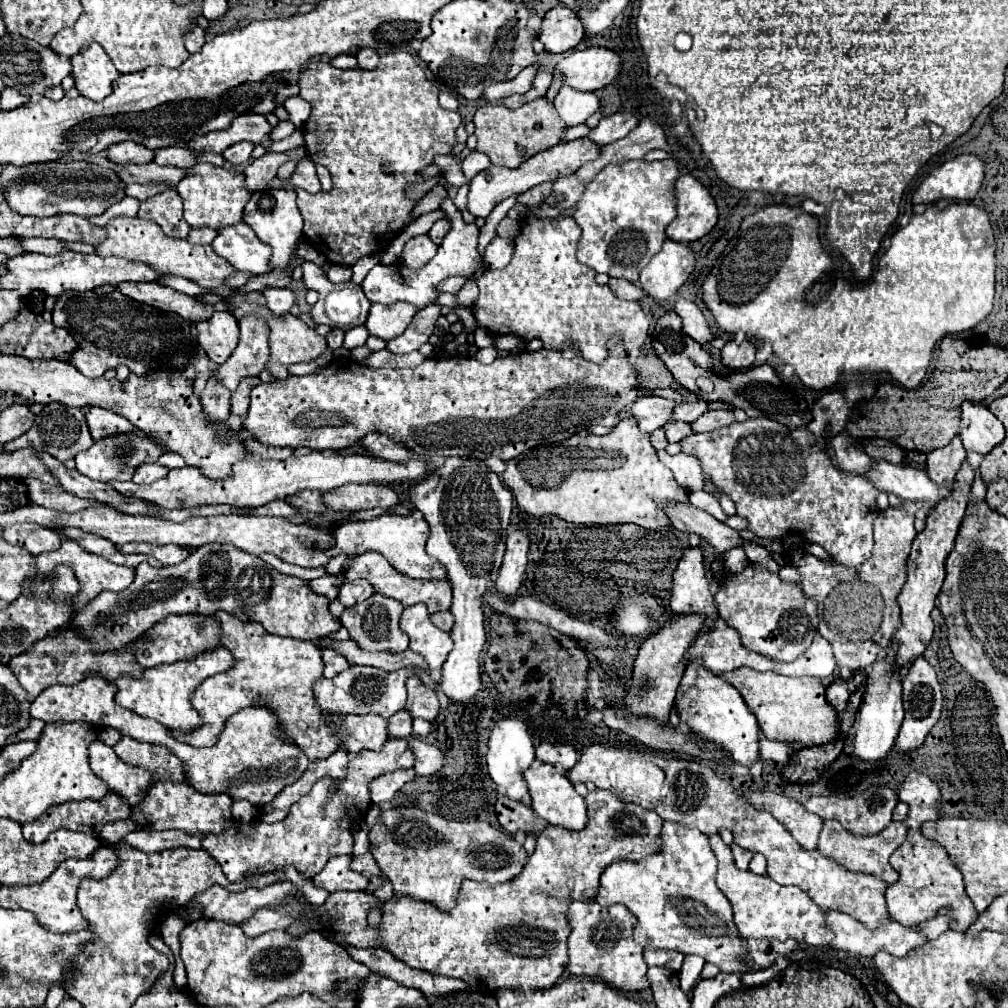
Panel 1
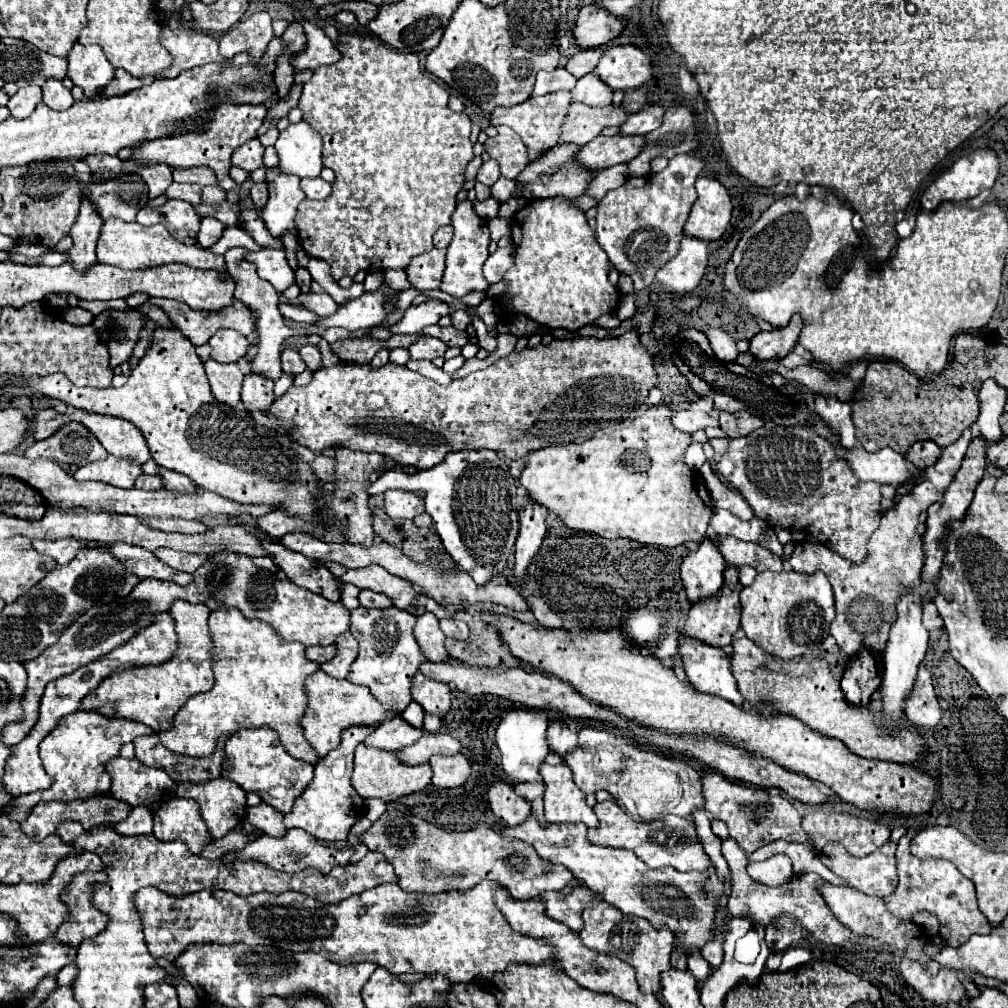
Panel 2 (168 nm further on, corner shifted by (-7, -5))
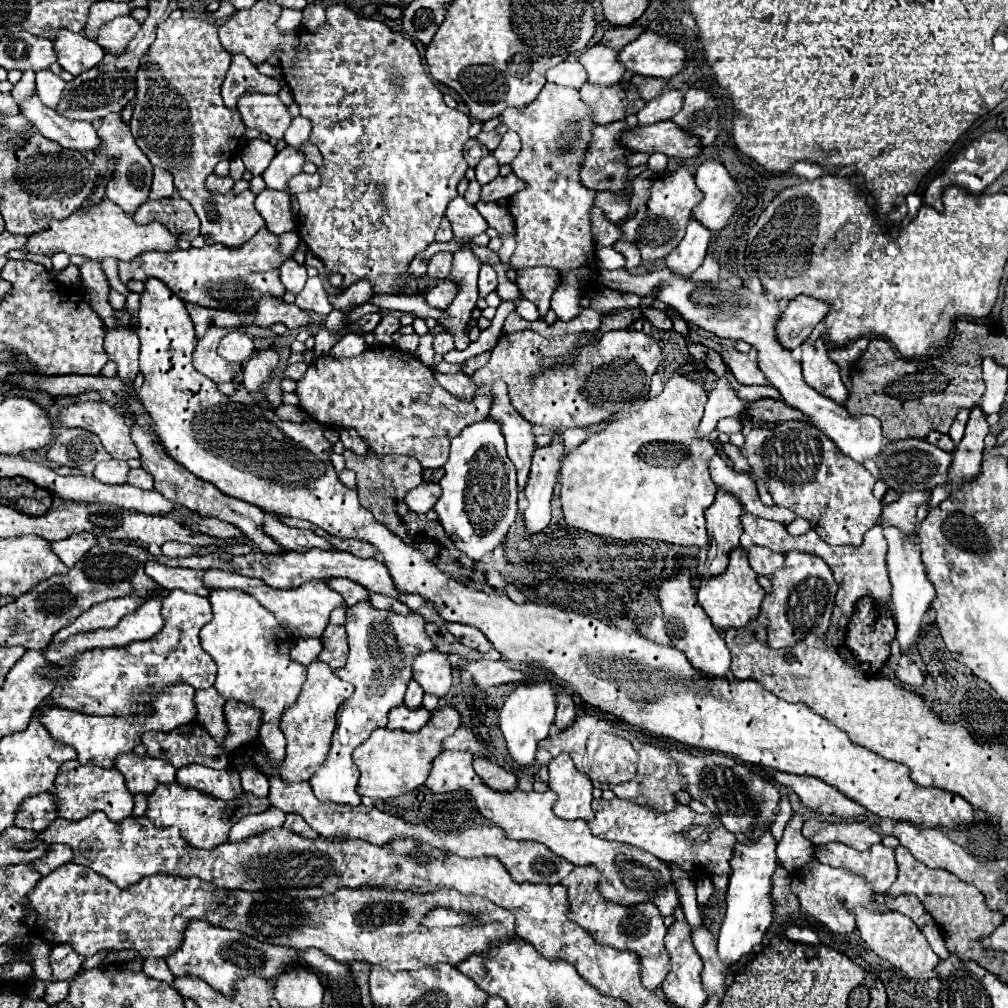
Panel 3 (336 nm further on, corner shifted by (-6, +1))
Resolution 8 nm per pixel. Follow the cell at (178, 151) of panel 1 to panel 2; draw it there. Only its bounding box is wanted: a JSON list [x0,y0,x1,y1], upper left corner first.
[173,166,217,186]

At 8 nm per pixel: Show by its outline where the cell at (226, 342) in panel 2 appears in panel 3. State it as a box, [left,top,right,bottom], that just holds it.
[218,332,254,362]

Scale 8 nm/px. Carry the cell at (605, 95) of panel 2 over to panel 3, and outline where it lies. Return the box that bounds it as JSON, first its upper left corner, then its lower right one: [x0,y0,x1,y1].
[580,44,624,86]

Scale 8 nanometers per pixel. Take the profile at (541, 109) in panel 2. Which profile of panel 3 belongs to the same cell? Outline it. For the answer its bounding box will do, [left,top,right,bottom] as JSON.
[498,84,598,322]

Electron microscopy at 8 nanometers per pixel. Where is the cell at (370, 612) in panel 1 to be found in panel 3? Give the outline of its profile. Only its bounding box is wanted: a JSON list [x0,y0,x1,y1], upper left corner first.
[310,604,434,806]

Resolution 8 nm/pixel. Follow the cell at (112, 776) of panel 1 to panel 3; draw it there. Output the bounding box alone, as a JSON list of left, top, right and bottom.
[116,754,176,794]

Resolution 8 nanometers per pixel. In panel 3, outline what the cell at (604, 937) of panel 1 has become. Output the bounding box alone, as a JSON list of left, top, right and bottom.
[564,866,668,990]

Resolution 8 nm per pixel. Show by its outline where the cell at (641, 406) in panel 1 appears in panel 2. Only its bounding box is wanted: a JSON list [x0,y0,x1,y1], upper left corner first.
[673,410,719,432]

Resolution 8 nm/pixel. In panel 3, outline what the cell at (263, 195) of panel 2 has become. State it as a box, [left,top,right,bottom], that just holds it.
[256,188,296,234]

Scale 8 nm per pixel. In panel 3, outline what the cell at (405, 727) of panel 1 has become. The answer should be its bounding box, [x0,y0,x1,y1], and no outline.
[404,680,424,710]

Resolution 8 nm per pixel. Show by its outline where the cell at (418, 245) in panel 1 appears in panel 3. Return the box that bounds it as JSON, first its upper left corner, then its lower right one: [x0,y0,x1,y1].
[428,252,452,278]

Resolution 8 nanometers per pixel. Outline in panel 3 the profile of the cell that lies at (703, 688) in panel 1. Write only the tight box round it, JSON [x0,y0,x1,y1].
[658,572,732,678]

